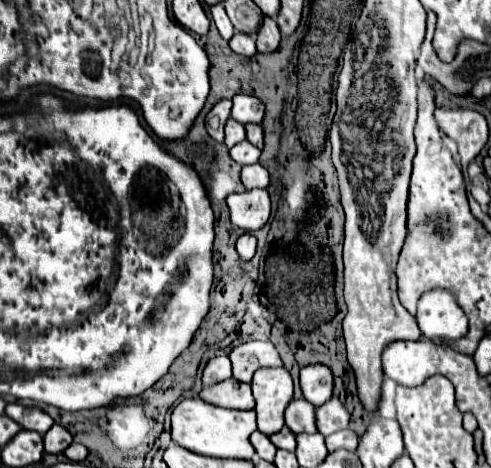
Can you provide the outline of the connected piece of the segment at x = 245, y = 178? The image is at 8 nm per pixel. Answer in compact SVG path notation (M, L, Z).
M259 163L245 165L245 167L241 169L241 181L243 181L245 189L267 187L267 185L269 185L269 173L267 173L267 169L261 167Z

